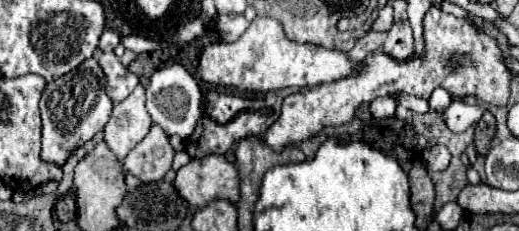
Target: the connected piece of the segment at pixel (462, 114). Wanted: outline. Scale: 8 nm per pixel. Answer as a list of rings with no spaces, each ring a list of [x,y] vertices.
[[[452,101],[452,105],[442,113],[444,115],[444,121],[446,125],[460,133],[464,129],[468,129],[472,123],[480,121],[480,117],[484,115],[484,107],[482,105],[468,105],[464,101]]]

